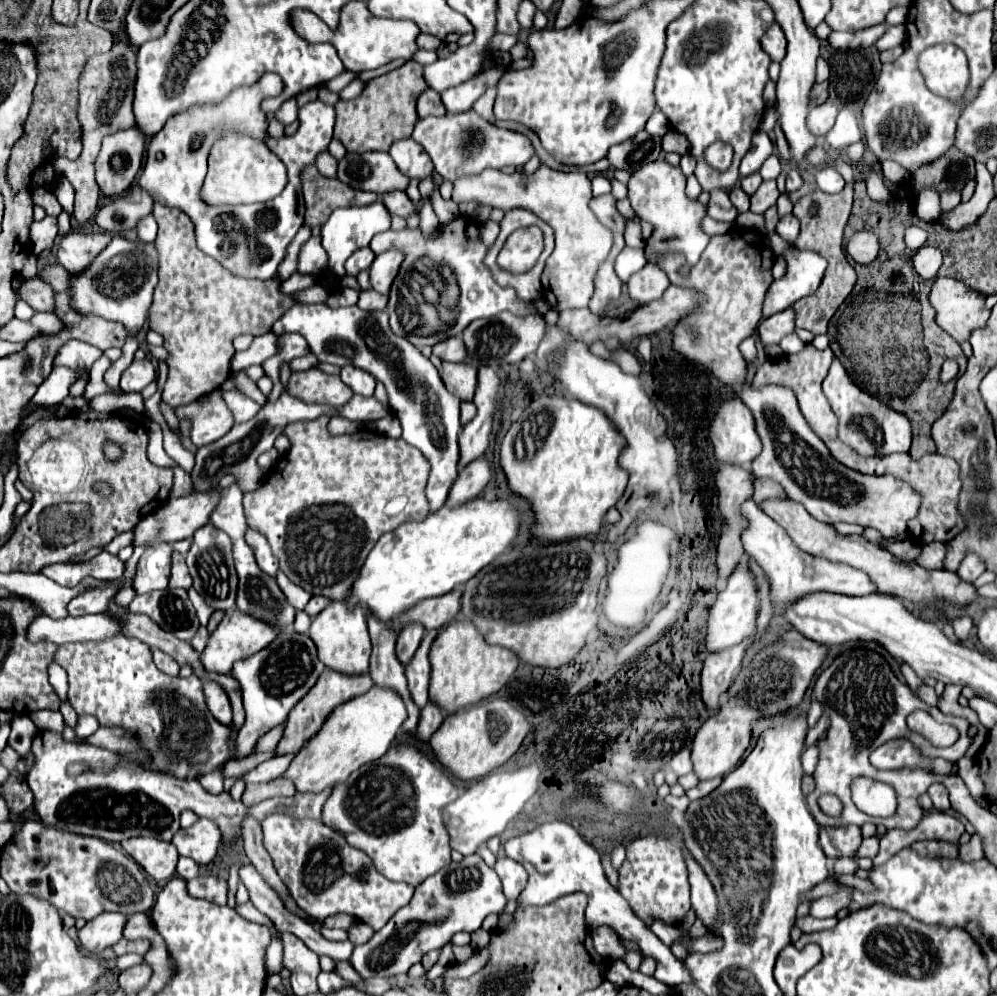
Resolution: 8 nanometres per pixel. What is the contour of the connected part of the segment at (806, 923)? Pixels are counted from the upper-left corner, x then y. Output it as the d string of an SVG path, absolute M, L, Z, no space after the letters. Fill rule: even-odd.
M802 916L796 920L796 928L800 928L804 934L810 934L810 932L820 932L820 930L828 930L828 928L834 928L838 924L838 918L832 916L832 918L812 918L812 916Z

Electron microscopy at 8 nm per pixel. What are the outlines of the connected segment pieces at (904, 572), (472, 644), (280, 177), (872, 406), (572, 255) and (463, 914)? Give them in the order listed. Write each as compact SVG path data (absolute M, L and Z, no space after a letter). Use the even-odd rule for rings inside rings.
M788 496L764 500L760 504L760 508L770 518L774 518L788 532L788 536L794 542L798 542L798 546L804 552L808 552L812 556L824 556L832 562L842 562L842 564L866 570L882 594L898 596L898 598L904 598L904 600L910 600L916 604L936 604L938 600L944 600L944 602L950 602L954 606L968 606L980 598L976 588L972 584L960 582L956 572L946 569L924 570L912 562L902 562L902 560L894 558L890 552L882 550L874 542L864 540L858 534L842 536L834 530L834 526L828 526L828 524L812 518L812 514L808 514L808 510L804 510L804 506L800 506L798 502L792 502Z
M456 620L440 630L430 648L430 688L428 700L436 702L446 714L454 714L466 706L478 704L484 698L494 696L514 674L518 658L514 652L502 646L488 646L472 622Z
M224 134L210 152L208 158L208 174L204 186L200 190L200 198L210 206L220 204L250 204L250 202L266 202L278 196L286 186L286 168L272 154L266 152L266 146L258 140L240 134Z
M834 358L830 372L822 384L824 394L838 416L838 438L856 450L856 454L870 458L870 456L884 456L894 452L908 452L910 440L912 440L912 428L904 414L884 406L880 400L876 400L870 394L864 394L846 374L844 366L838 358Z
M540 166L534 174L504 174L500 170L484 170L478 176L458 178L454 182L452 200L478 202L504 212L512 208L532 210L538 218L548 222L556 234L556 248L550 254L544 268L544 300L552 310L584 308L594 294L594 278L600 262L612 248L612 232L602 226L594 212L588 208L592 198L590 178L584 172L558 172L548 166Z
M470 854L466 856L462 862L452 862L450 866L446 866L444 870L436 872L432 878L426 878L414 892L412 900L400 908L384 928L380 928L366 944L356 946L354 954L352 954L352 966L354 970L362 976L362 978L374 978L374 976L396 976L396 974L406 974L408 968L416 962L420 962L420 958L430 952L430 950L440 950L444 944L450 942L452 934L456 932L476 932L484 918L490 912L501 914L506 908L506 898L502 894L502 882L498 878L498 874L486 866L486 862L478 856L478 854Z

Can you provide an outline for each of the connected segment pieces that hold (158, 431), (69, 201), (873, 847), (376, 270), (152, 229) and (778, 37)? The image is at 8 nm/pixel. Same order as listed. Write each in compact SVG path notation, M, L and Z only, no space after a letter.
M148 420L146 422L146 430L150 432L150 444L148 444L148 458L154 462L154 464L160 464L160 466L174 466L176 462L166 454L166 450L162 448L162 428L158 422L152 422Z
M60 178L60 184L56 186L54 194L56 194L58 202L62 204L62 208L64 208L64 210L70 214L70 218L72 218L72 214L74 214L74 210L72 210L72 204L74 204L74 188L72 188L72 184L70 184L66 178Z
M872 836L872 838L864 838L862 840L862 846L860 846L856 858L862 858L862 856L874 858L876 854L878 854L878 836Z
M396 248L386 250L384 254L376 256L376 260L370 266L370 282L376 292L388 294L398 270L400 270L400 262L404 262L404 254L400 254L400 250L396 250Z
M144 216L138 222L138 238L152 242L156 238L156 224L154 224L154 216Z
M772 24L766 34L762 36L762 48L770 54L770 58L774 62L782 62L784 54L786 54L786 38L784 32L778 24Z

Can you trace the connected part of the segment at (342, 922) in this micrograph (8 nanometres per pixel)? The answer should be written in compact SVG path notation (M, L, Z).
M338 914L338 916L330 916L328 920L324 920L324 924L328 928L342 928L342 930L348 930L354 922L356 922L356 918L348 916L348 914Z

